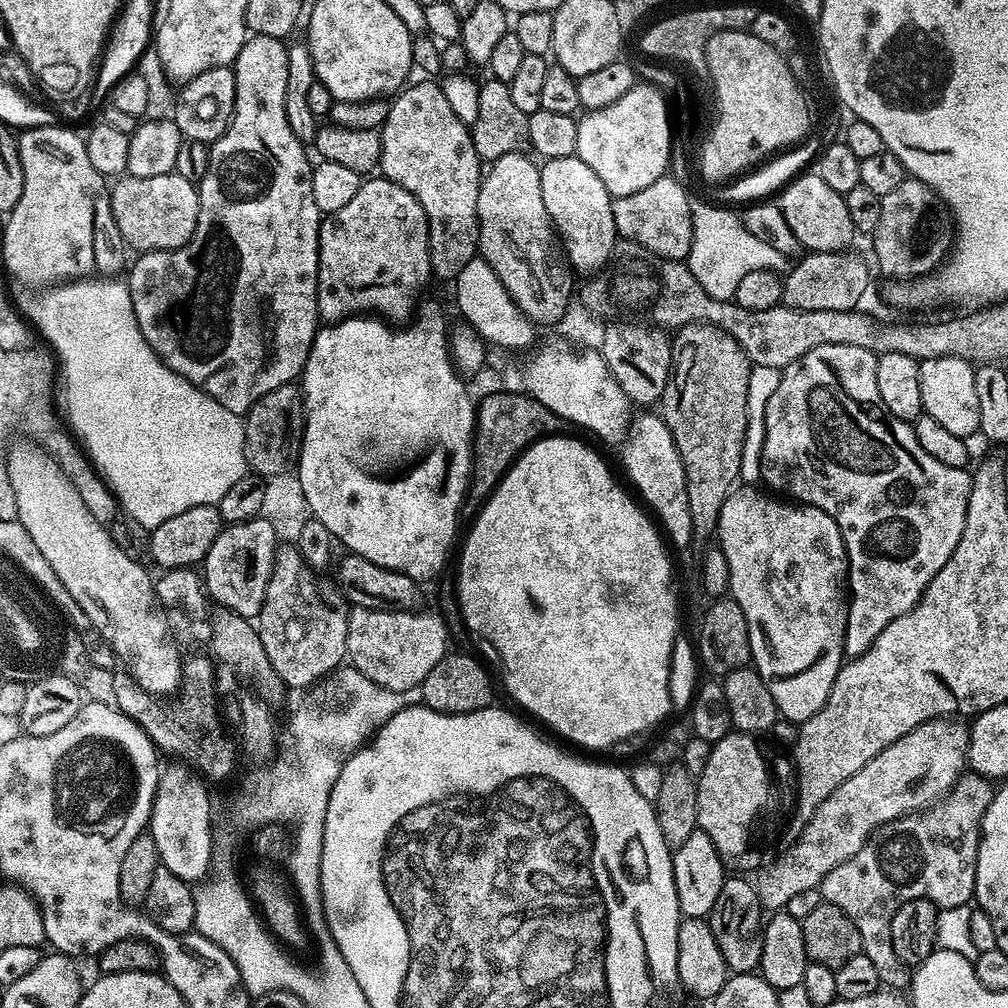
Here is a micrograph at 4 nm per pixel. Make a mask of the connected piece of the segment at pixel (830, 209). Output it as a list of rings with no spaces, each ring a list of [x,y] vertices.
[[[801,174],[795,180],[789,180],[779,196],[778,205],[801,249],[808,252],[842,252],[851,245],[848,243],[852,236],[857,235],[843,195],[838,190],[830,190],[820,176]]]

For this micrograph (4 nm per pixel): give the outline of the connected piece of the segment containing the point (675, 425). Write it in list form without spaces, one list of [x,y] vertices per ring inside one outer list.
[[[688,324],[675,333],[672,374],[658,401],[658,412],[663,416],[682,458],[686,474],[686,498],[690,498],[692,536],[704,536],[704,532],[715,533],[724,500],[732,495],[740,480],[740,451],[746,434],[746,386],[750,386],[753,367],[738,342],[712,324]]]

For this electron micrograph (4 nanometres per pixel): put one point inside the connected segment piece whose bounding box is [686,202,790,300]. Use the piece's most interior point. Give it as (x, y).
(722, 251)

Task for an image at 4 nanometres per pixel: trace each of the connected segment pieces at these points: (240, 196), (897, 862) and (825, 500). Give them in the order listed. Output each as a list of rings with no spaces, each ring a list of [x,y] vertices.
[[[255,34],[249,35],[244,41],[242,50],[238,50],[235,64],[231,65],[232,73],[234,74],[234,82],[236,83],[236,101],[234,102],[234,114],[232,121],[229,122],[227,130],[221,134],[218,139],[211,144],[208,149],[208,169],[206,174],[198,185],[198,226],[194,226],[194,234],[190,238],[190,242],[186,242],[177,248],[171,248],[165,252],[146,252],[137,255],[136,265],[132,268],[132,273],[126,277],[126,283],[130,294],[130,302],[132,309],[136,315],[138,326],[142,330],[142,334],[146,338],[149,346],[155,350],[164,360],[166,366],[170,366],[170,370],[174,370],[178,374],[182,374],[191,384],[199,384],[204,389],[206,394],[210,394],[210,398],[214,398],[218,402],[222,402],[222,406],[226,406],[226,410],[231,412],[239,412],[247,414],[250,406],[254,406],[254,402],[258,402],[258,398],[262,398],[262,394],[270,394],[270,390],[278,390],[278,386],[283,384],[291,384],[304,371],[304,363],[310,354],[310,346],[314,342],[318,331],[318,313],[316,311],[316,291],[318,290],[318,234],[320,233],[320,221],[322,214],[318,210],[318,206],[314,202],[314,186],[312,185],[312,170],[314,167],[313,161],[308,161],[308,156],[304,153],[305,145],[296,137],[294,130],[290,128],[290,122],[286,122],[286,62],[288,61],[288,44],[284,40],[278,38],[270,38],[269,36],[258,36]]]
[[[975,774],[961,775],[952,791],[943,800],[913,814],[893,820],[883,829],[879,838],[873,839],[865,848],[858,850],[854,858],[842,862],[820,883],[819,890],[823,903],[838,906],[858,926],[858,934],[862,934],[862,955],[874,962],[878,970],[881,985],[888,990],[902,990],[909,985],[910,972],[894,954],[894,946],[890,938],[892,915],[906,902],[911,900],[928,900],[937,909],[967,905],[976,895],[974,878],[976,877],[976,858],[980,845],[980,822],[986,806],[992,801],[994,788],[989,781]]]
[[[818,346],[818,350],[810,350],[810,354],[802,354],[802,358],[798,358],[798,359],[797,359],[797,360],[796,360],[796,361],[794,361],[794,362],[793,362],[793,364],[791,364],[791,365],[790,365],[790,366],[786,366],[786,367],[785,367],[785,368],[784,368],[784,369],[783,369],[783,370],[782,370],[782,371],[781,371],[781,374],[780,374],[780,381],[779,381],[779,382],[778,382],[778,390],[774,390],[774,395],[772,395],[772,396],[771,396],[771,397],[770,397],[770,403],[768,403],[768,405],[767,405],[767,406],[766,406],[766,438],[765,438],[765,439],[764,439],[764,441],[763,441],[763,442],[762,442],[762,462],[761,462],[761,463],[760,463],[760,480],[761,480],[761,481],[763,481],[763,483],[765,483],[765,482],[766,482],[766,483],[768,483],[768,484],[769,484],[769,486],[770,486],[770,487],[772,487],[772,488],[777,488],[777,490],[776,490],[776,489],[772,489],[772,490],[775,490],[775,491],[776,491],[776,492],[777,492],[777,493],[780,493],[780,492],[789,492],[789,494],[790,494],[790,495],[792,495],[792,496],[789,496],[789,497],[791,497],[791,499],[792,499],[792,500],[793,500],[793,501],[796,501],[796,502],[799,502],[799,503],[802,503],[802,504],[809,504],[809,505],[810,505],[810,506],[814,506],[814,507],[815,507],[815,508],[817,508],[817,509],[818,509],[818,510],[822,510],[822,511],[823,511],[823,512],[825,512],[825,513],[826,513],[826,514],[830,514],[830,518],[834,518],[834,522],[835,522],[835,523],[836,523],[836,525],[838,525],[838,527],[839,527],[839,528],[840,528],[840,533],[841,533],[841,534],[842,534],[842,538],[843,538],[843,539],[844,539],[844,554],[845,554],[845,557],[846,557],[846,584],[847,584],[847,587],[848,587],[848,588],[849,588],[849,589],[850,589],[850,599],[849,599],[849,600],[848,600],[848,625],[847,625],[847,626],[846,626],[846,634],[845,634],[845,635],[844,635],[844,654],[845,654],[845,657],[848,657],[848,658],[855,658],[855,657],[857,657],[857,656],[860,656],[860,655],[861,655],[861,654],[863,654],[863,652],[868,652],[868,651],[869,651],[869,650],[870,650],[870,646],[871,646],[871,645],[872,645],[872,643],[873,643],[873,642],[874,642],[874,638],[878,638],[878,634],[882,634],[882,630],[886,630],[886,626],[890,626],[890,622],[894,622],[894,620],[895,620],[895,619],[896,619],[896,618],[898,618],[898,617],[899,617],[899,616],[902,616],[902,615],[904,615],[904,614],[906,614],[906,613],[907,613],[907,612],[911,612],[911,611],[912,611],[912,608],[913,608],[913,607],[915,607],[915,605],[916,605],[916,604],[917,604],[917,603],[919,603],[919,601],[920,601],[920,599],[922,599],[922,597],[924,597],[924,591],[925,591],[925,590],[927,590],[927,588],[928,588],[928,587],[929,587],[929,586],[930,586],[930,582],[931,582],[931,581],[932,581],[932,579],[933,579],[933,578],[934,578],[934,574],[938,574],[938,570],[942,570],[942,566],[946,566],[946,562],[947,562],[947,561],[948,561],[948,559],[949,559],[949,558],[950,558],[950,554],[954,554],[954,546],[958,546],[958,538],[962,538],[962,530],[963,530],[963,529],[964,529],[964,527],[965,527],[965,526],[966,526],[966,510],[967,510],[967,509],[968,509],[968,503],[969,503],[969,502],[970,502],[970,494],[971,494],[971,493],[972,493],[972,485],[973,485],[973,483],[974,483],[974,480],[973,480],[973,477],[971,477],[971,478],[970,478],[970,477],[968,477],[968,476],[967,476],[967,475],[968,475],[968,474],[969,474],[969,473],[968,473],[968,472],[967,472],[967,471],[965,471],[965,469],[963,469],[963,468],[955,468],[955,467],[954,467],[954,466],[942,466],[942,462],[938,462],[938,461],[936,461],[936,460],[935,460],[935,459],[934,459],[934,457],[932,457],[932,456],[931,456],[931,454],[926,454],[926,450],[922,450],[922,446],[921,446],[921,444],[920,444],[920,443],[918,443],[918,438],[917,438],[917,437],[916,437],[916,429],[915,429],[915,427],[913,427],[913,425],[912,425],[912,424],[911,424],[911,423],[909,423],[909,421],[907,421],[907,420],[903,420],[903,419],[902,419],[902,418],[894,418],[894,414],[890,414],[890,410],[886,410],[886,402],[882,402],[882,394],[878,394],[878,374],[877,374],[877,373],[876,373],[876,357],[877,357],[877,353],[875,353],[875,352],[871,352],[871,351],[870,351],[870,350],[866,350],[866,349],[865,349],[865,348],[863,348],[863,347],[862,347],[862,346]]]

